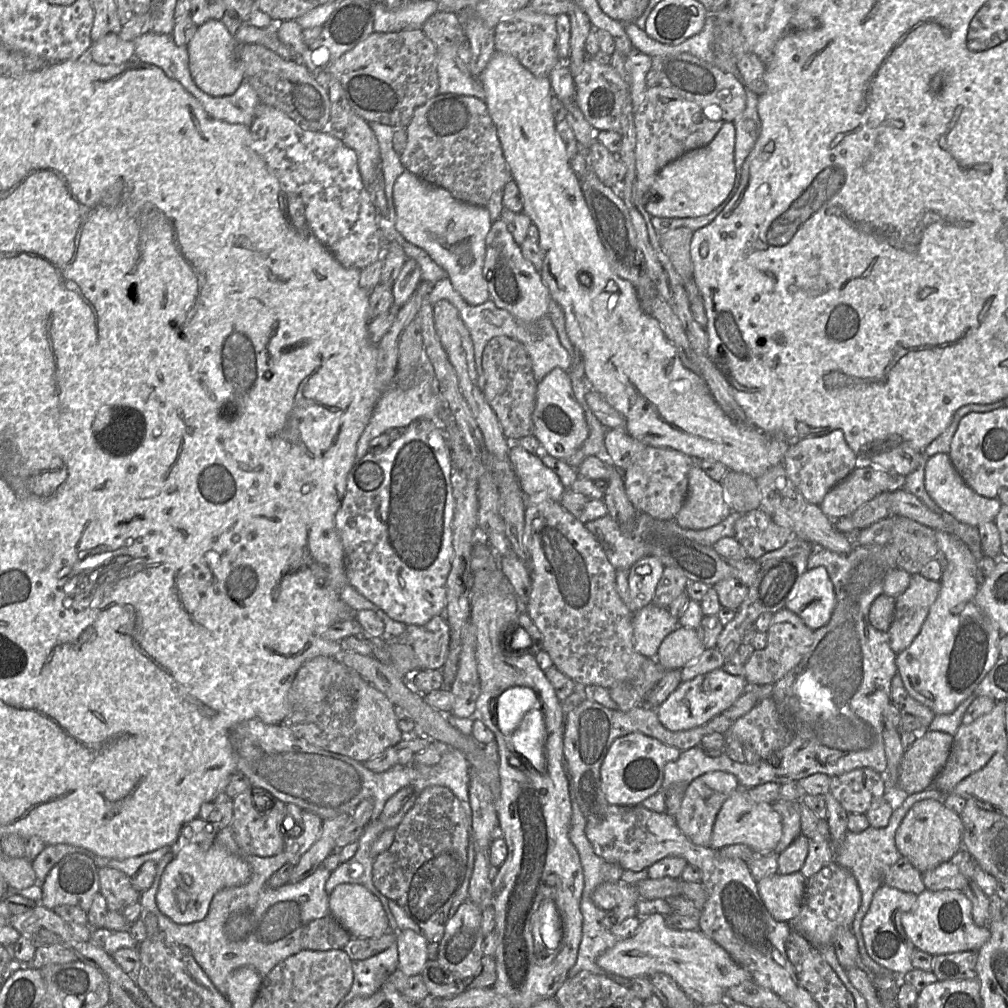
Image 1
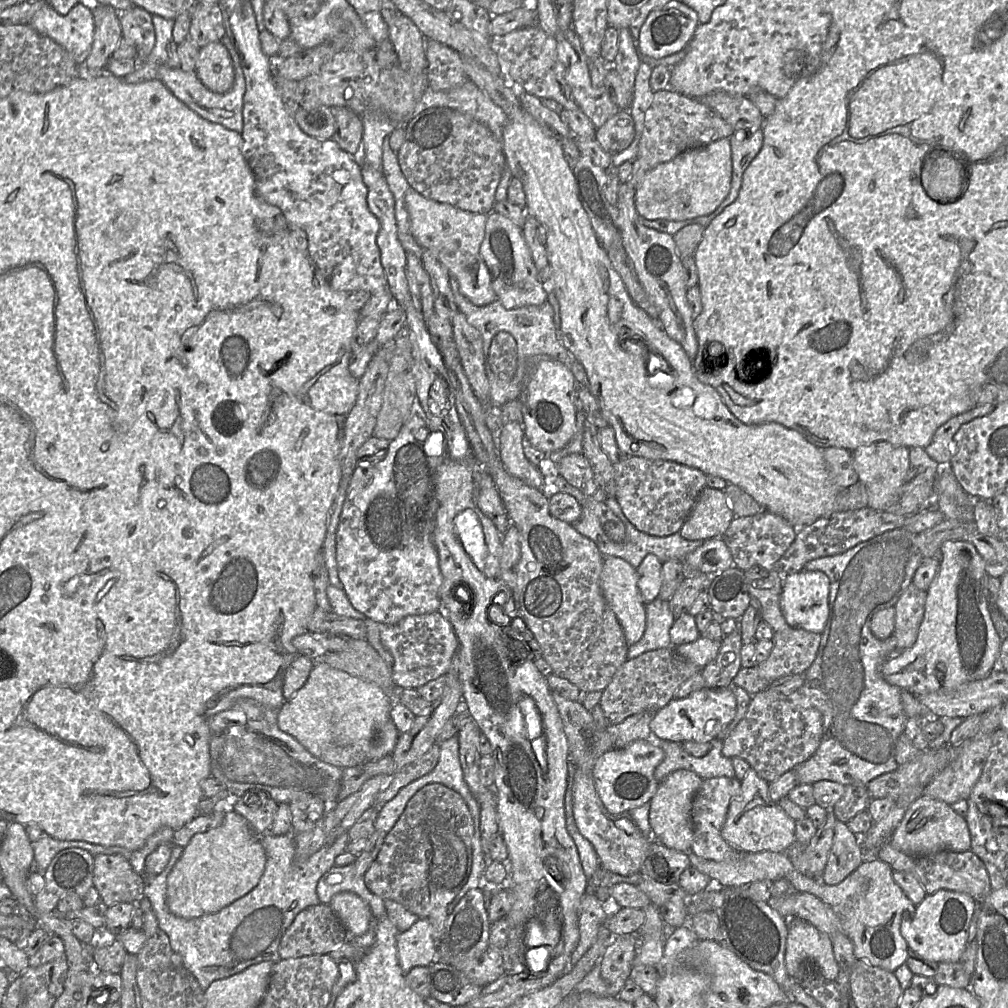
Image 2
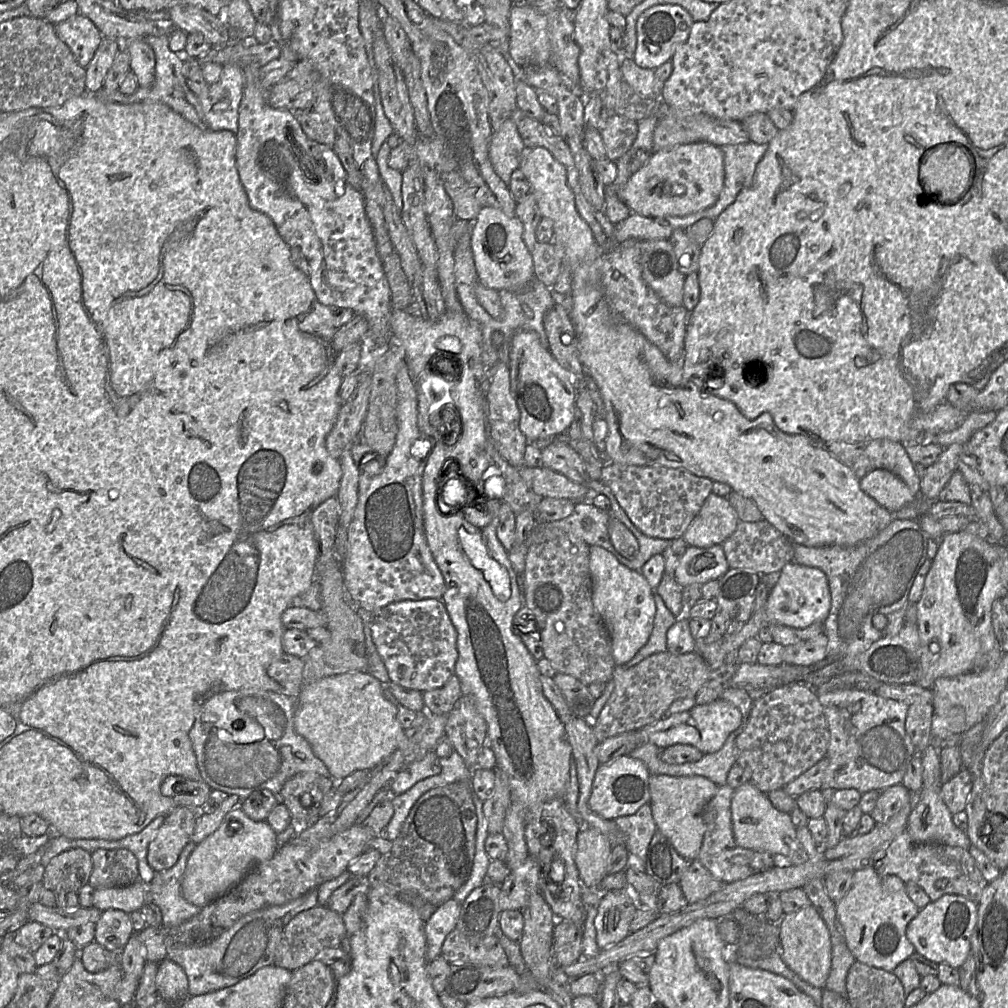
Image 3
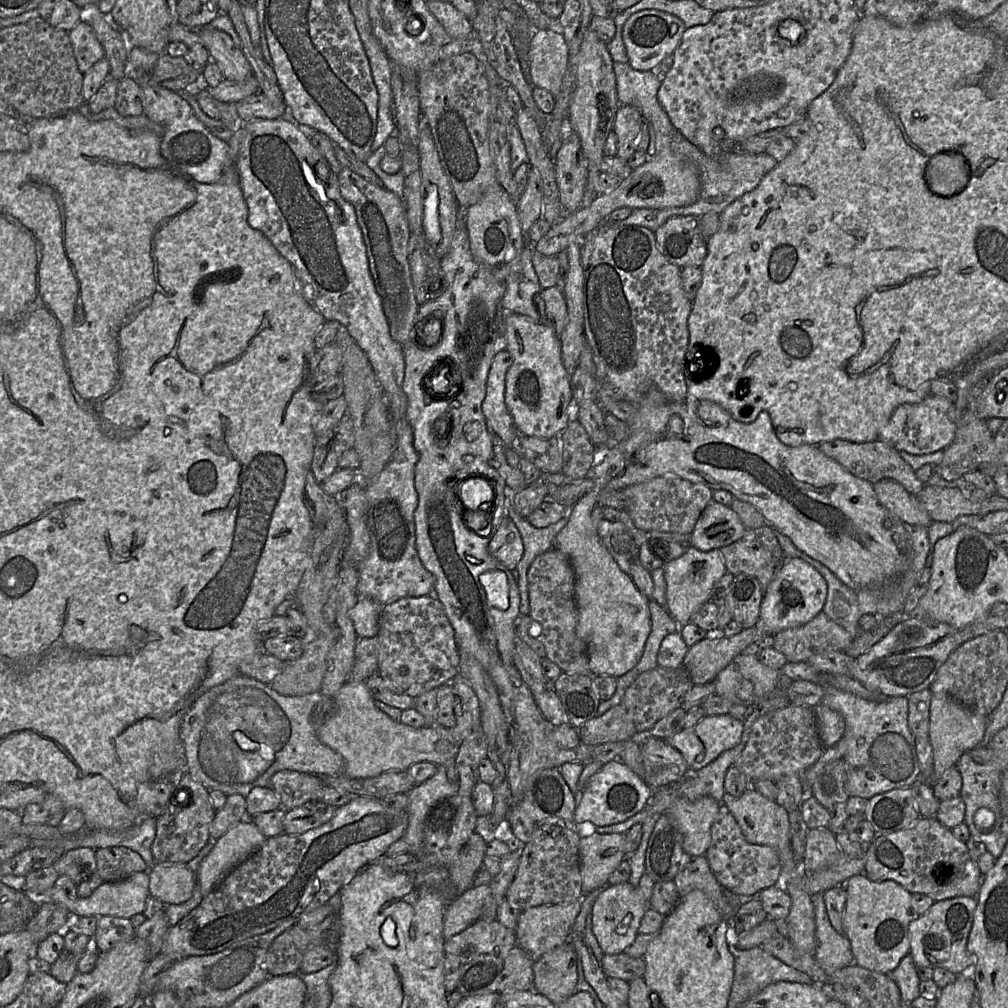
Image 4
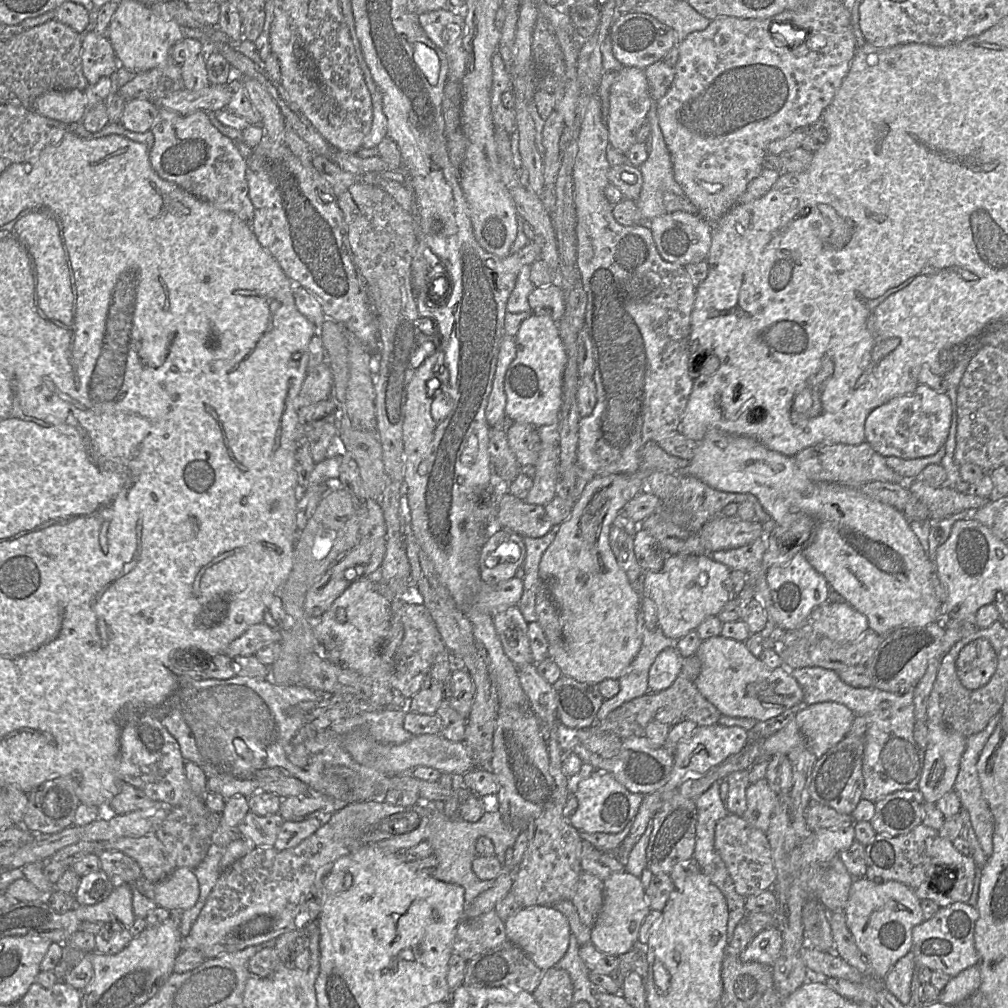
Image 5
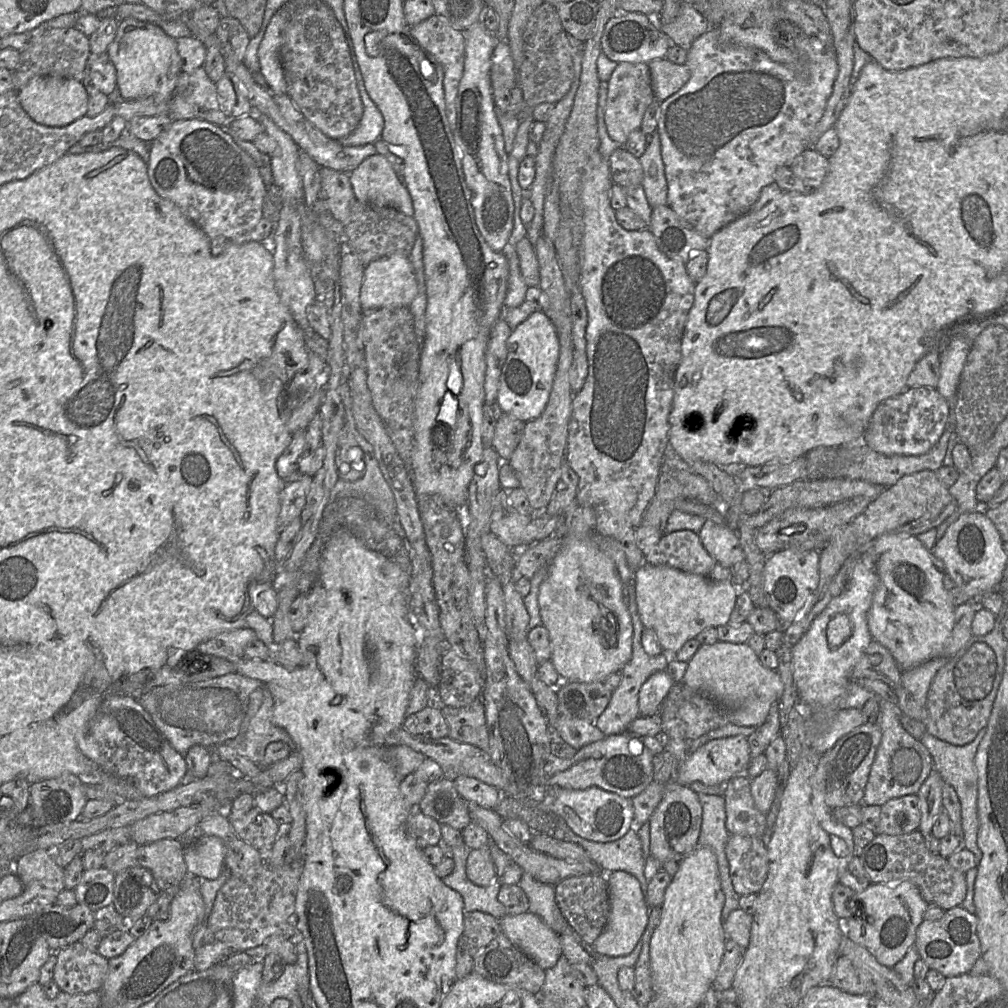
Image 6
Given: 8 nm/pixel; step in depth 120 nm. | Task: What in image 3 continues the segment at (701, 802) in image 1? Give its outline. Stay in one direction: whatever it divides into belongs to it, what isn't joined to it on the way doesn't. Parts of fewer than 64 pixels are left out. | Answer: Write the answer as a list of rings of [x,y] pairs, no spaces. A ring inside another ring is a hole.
[[[727,784],[717,786],[716,794],[704,807],[702,818],[705,824],[705,833],[696,859],[709,870],[714,878],[724,883],[748,878],[785,862],[783,858],[776,858],[765,852],[742,848],[736,844],[731,819],[731,798],[733,793],[734,789]]]

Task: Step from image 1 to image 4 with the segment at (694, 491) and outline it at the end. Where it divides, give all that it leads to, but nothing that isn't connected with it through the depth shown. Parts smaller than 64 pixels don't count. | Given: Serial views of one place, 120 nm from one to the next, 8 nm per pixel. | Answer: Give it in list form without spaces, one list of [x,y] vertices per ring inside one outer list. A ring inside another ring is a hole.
[[[714,500],[704,508],[691,532],[691,545],[701,551],[720,549],[739,540],[746,527],[730,507]]]

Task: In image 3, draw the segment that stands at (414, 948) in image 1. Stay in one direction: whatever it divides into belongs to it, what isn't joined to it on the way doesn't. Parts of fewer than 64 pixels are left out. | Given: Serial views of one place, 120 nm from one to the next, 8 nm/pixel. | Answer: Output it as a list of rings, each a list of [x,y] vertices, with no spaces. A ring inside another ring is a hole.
[[[454,898],[438,906],[424,924],[427,963],[441,955],[442,944],[455,927],[461,911],[461,903]]]

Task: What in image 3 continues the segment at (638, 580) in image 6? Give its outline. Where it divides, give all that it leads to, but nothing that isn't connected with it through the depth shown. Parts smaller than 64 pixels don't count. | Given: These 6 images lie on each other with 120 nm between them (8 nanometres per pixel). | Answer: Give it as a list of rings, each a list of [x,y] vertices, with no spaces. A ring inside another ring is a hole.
[[[721,544],[708,548],[688,545],[678,561],[673,577],[681,587],[685,587],[719,579],[729,568]]]

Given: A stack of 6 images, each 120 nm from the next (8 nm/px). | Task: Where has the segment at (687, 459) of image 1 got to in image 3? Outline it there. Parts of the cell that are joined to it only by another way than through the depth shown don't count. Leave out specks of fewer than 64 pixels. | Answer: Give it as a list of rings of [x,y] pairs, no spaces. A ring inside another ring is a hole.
[[[608,462],[599,480],[609,487],[634,526],[659,539],[680,538],[712,492],[713,481],[685,469],[635,466]]]

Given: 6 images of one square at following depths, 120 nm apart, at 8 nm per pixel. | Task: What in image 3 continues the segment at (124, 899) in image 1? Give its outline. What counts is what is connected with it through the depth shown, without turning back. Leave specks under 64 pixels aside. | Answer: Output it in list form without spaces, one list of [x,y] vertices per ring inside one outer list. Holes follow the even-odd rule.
[[[98,849],[91,857],[93,870],[89,884],[95,890],[125,887],[140,880],[138,860],[127,849]]]

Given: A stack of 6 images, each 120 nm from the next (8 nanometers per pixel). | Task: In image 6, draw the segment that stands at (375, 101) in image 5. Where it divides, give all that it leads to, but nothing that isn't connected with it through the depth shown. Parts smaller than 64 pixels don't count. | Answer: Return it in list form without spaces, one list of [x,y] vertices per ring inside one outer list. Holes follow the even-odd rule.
[[[346,37],[346,41],[353,63],[357,87],[363,103],[363,115],[357,128],[351,134],[339,138],[336,141],[342,146],[350,147],[374,144],[377,140],[381,139],[381,134],[384,129],[384,118],[367,92],[360,66],[358,60],[355,59],[349,37]]]

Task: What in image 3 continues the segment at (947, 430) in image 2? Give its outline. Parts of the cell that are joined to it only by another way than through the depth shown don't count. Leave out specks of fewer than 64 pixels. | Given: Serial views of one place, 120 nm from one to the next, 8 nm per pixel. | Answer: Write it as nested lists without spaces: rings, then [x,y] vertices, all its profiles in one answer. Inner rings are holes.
[[[970,412],[964,422],[955,430],[942,432],[934,437],[929,437],[932,443],[939,444],[943,448],[951,444],[966,443],[978,430],[984,428],[995,420],[997,412]]]

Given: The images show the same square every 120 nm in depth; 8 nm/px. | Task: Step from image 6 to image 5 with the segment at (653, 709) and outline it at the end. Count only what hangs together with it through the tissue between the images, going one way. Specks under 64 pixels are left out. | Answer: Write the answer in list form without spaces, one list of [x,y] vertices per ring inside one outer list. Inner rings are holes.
[[[676,648],[662,650],[649,669],[648,692],[667,689],[681,673],[683,659]]]

